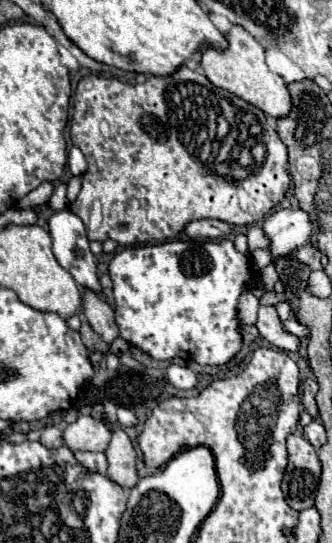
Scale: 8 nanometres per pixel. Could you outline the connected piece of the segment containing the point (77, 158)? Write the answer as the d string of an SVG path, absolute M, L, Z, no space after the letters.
M74 146L72 150L70 150L70 154L68 154L68 166L70 166L70 172L74 174L74 176L78 176L78 174L84 174L84 170L86 170L86 158L84 158L84 154Z

